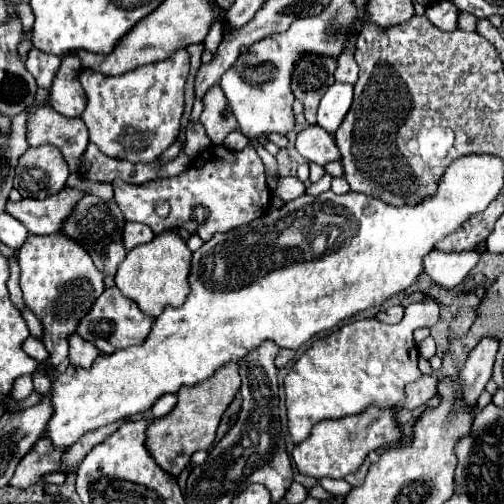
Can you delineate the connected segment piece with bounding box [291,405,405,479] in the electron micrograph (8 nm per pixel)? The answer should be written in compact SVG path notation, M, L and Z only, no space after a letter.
M373 405L355 415L317 423L311 429L311 435L293 449L291 455L293 455L295 467L299 469L299 473L315 477L315 479L321 479L321 477L343 479L345 475L355 473L371 451L405 443L401 423L395 419L397 411L399 411L399 407L379 409L377 405Z

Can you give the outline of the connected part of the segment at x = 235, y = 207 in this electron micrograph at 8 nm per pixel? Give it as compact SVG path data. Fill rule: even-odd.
M251 145L239 153L227 147L209 147L177 177L155 179L143 185L129 185L117 179L113 181L113 189L115 203L125 221L149 225L155 235L165 229L183 227L203 241L209 241L215 233L227 233L255 221L255 217L261 217L271 205L271 191L265 185L265 167Z

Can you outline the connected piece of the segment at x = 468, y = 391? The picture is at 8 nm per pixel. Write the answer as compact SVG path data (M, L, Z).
M485 337L467 357L463 371L459 373L461 381L461 399L465 403L465 409L471 411L477 405L477 397L485 389L487 381L491 379L493 361L497 353L499 341Z

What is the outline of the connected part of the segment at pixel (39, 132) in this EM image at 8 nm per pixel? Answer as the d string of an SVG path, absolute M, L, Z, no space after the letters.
M39 105L33 107L27 117L27 141L29 147L55 143L55 147L69 163L71 173L75 173L89 143L89 135L79 117L67 119L59 115L51 105Z

